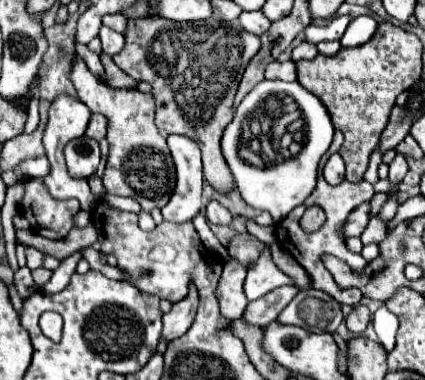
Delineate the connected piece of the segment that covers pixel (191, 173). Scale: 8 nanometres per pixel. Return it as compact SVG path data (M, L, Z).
M171 134L167 136L167 144L177 168L177 186L161 212L165 220L181 224L192 220L201 210L201 152L197 142L185 136Z

